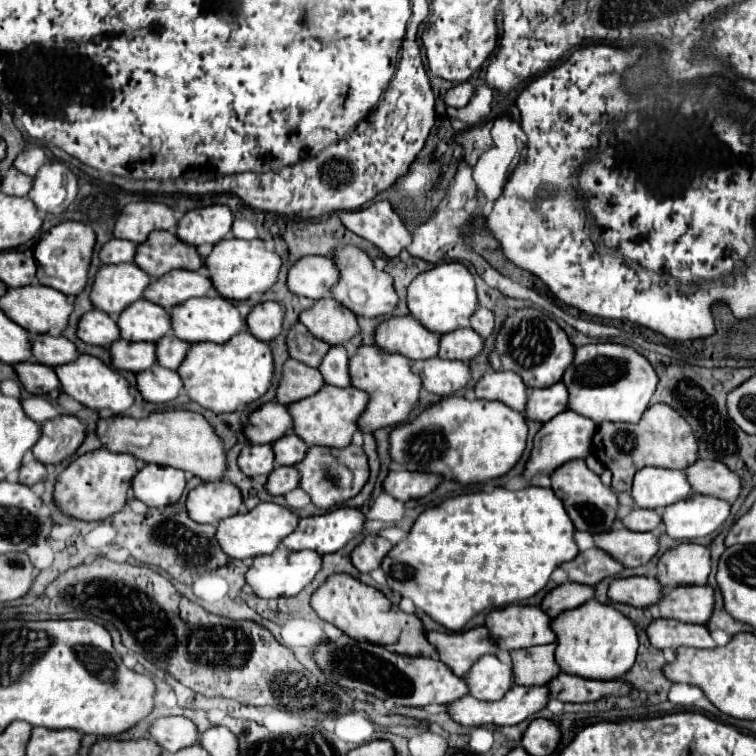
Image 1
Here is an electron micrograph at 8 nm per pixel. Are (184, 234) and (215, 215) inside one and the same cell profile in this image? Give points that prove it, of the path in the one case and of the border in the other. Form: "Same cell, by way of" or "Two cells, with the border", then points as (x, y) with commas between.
Same cell, by way of (201, 226)

